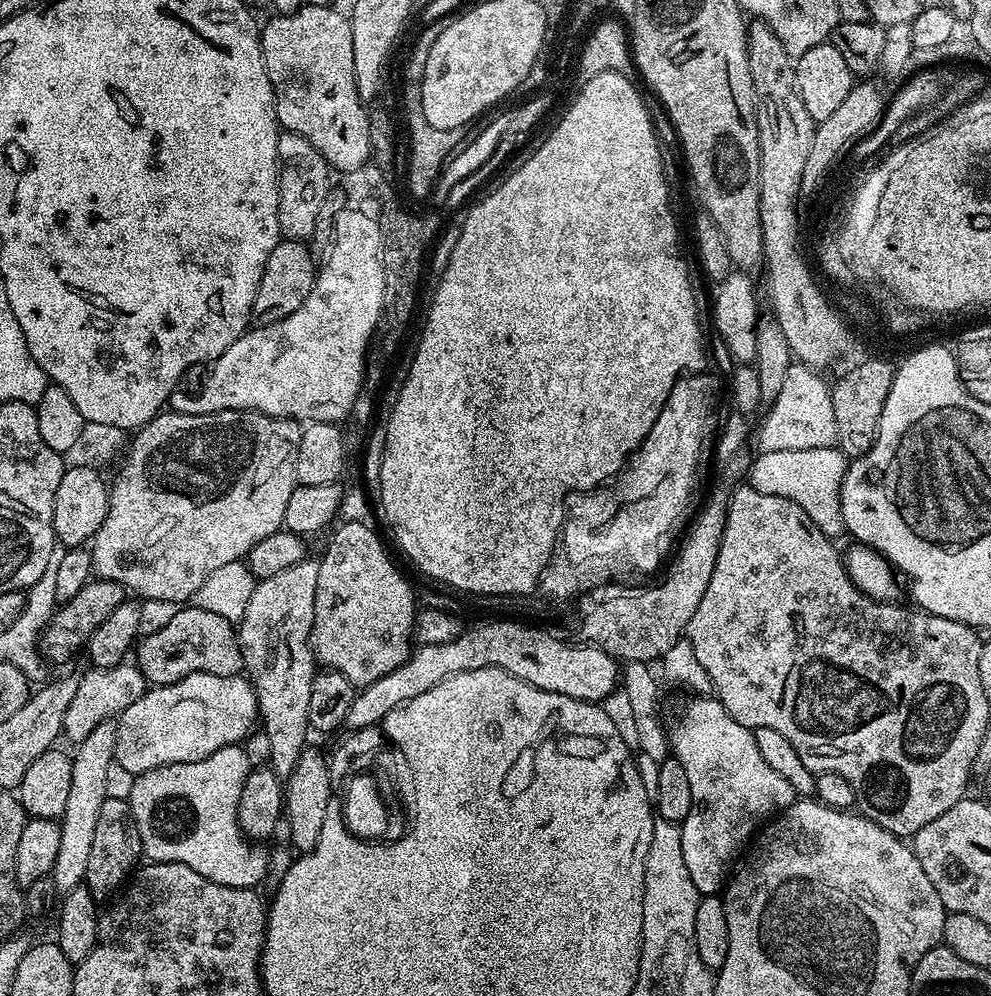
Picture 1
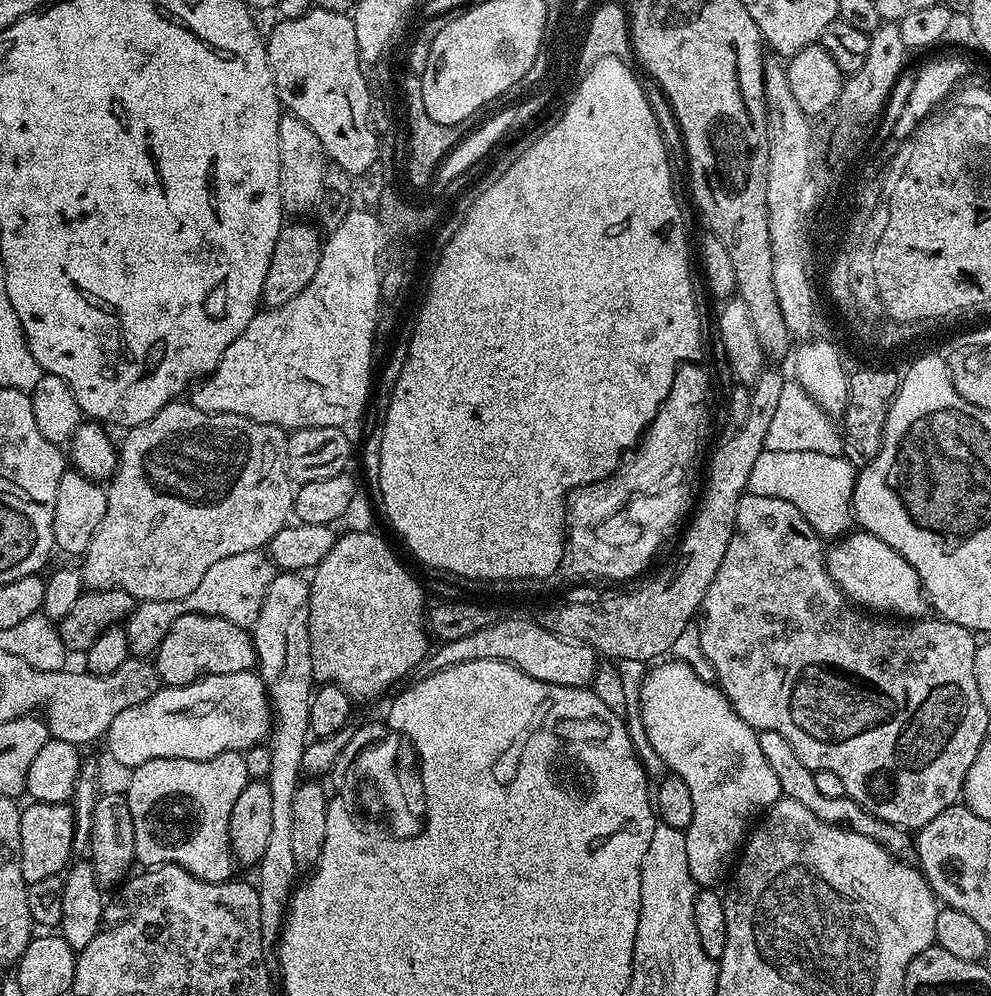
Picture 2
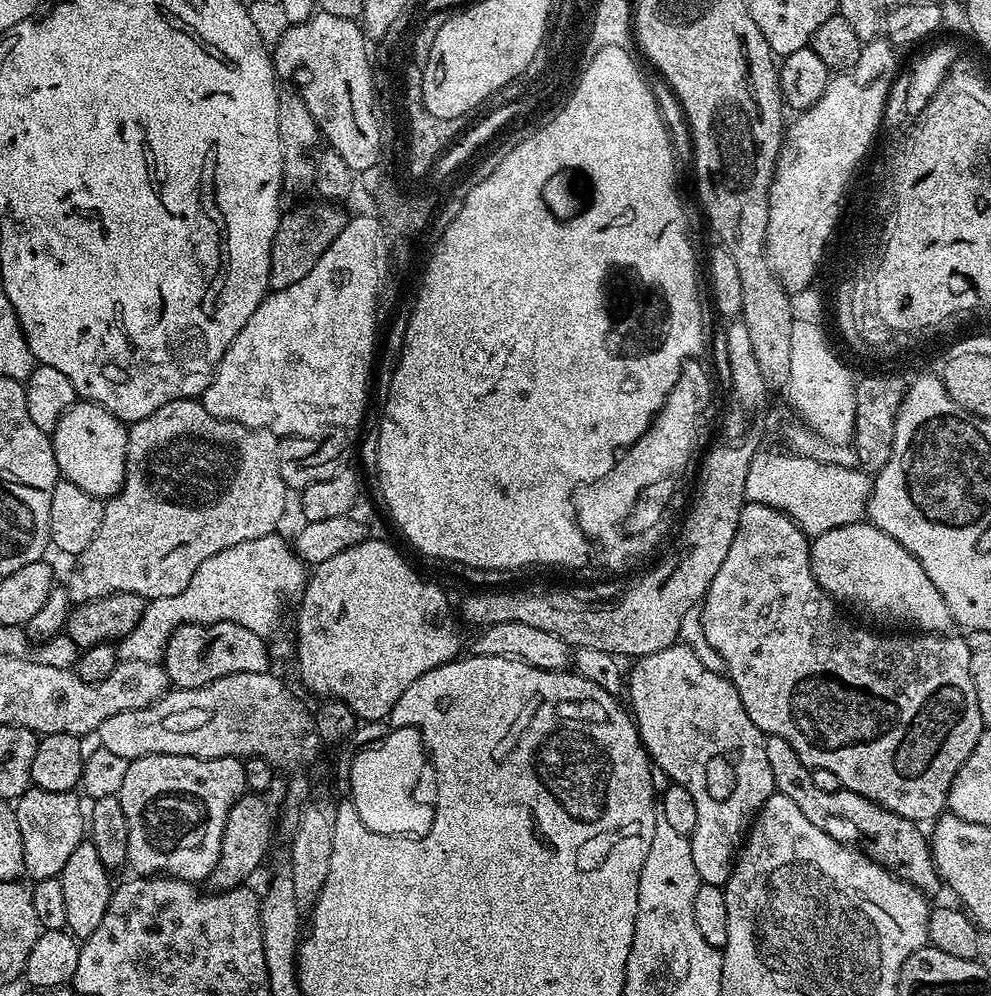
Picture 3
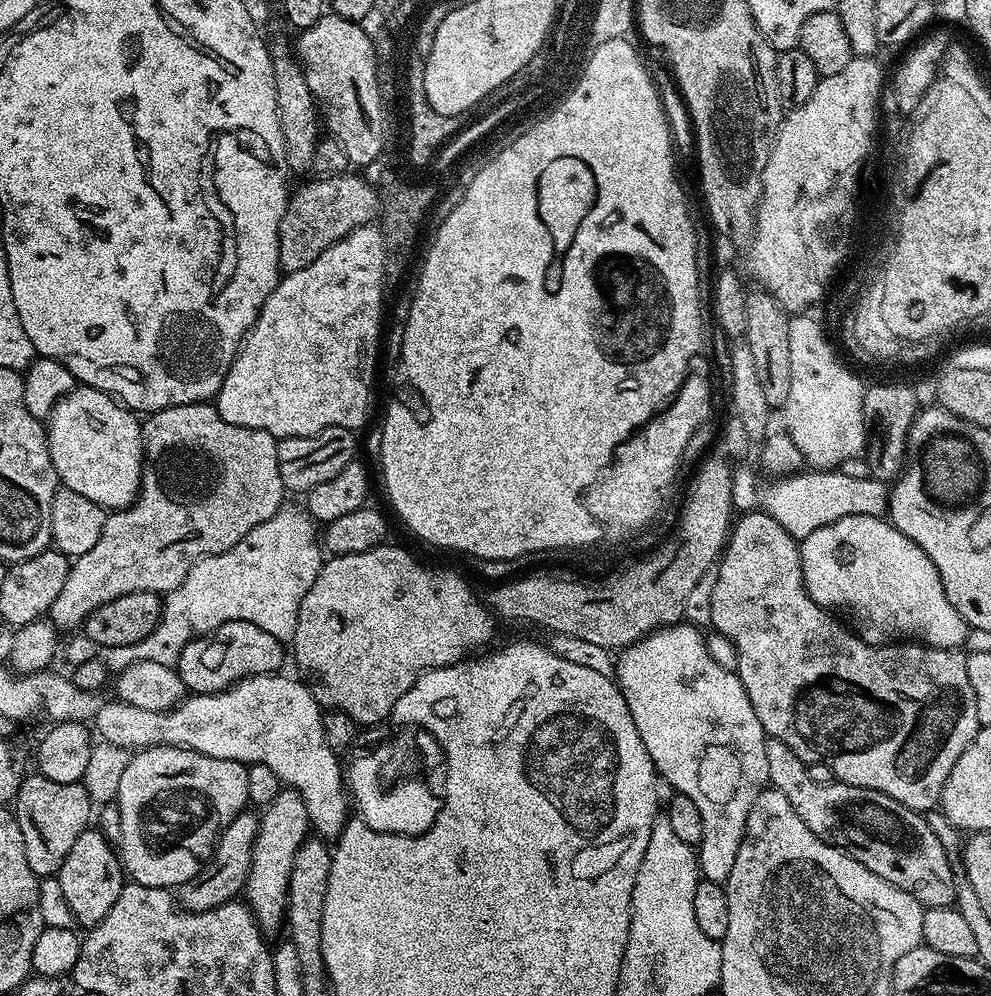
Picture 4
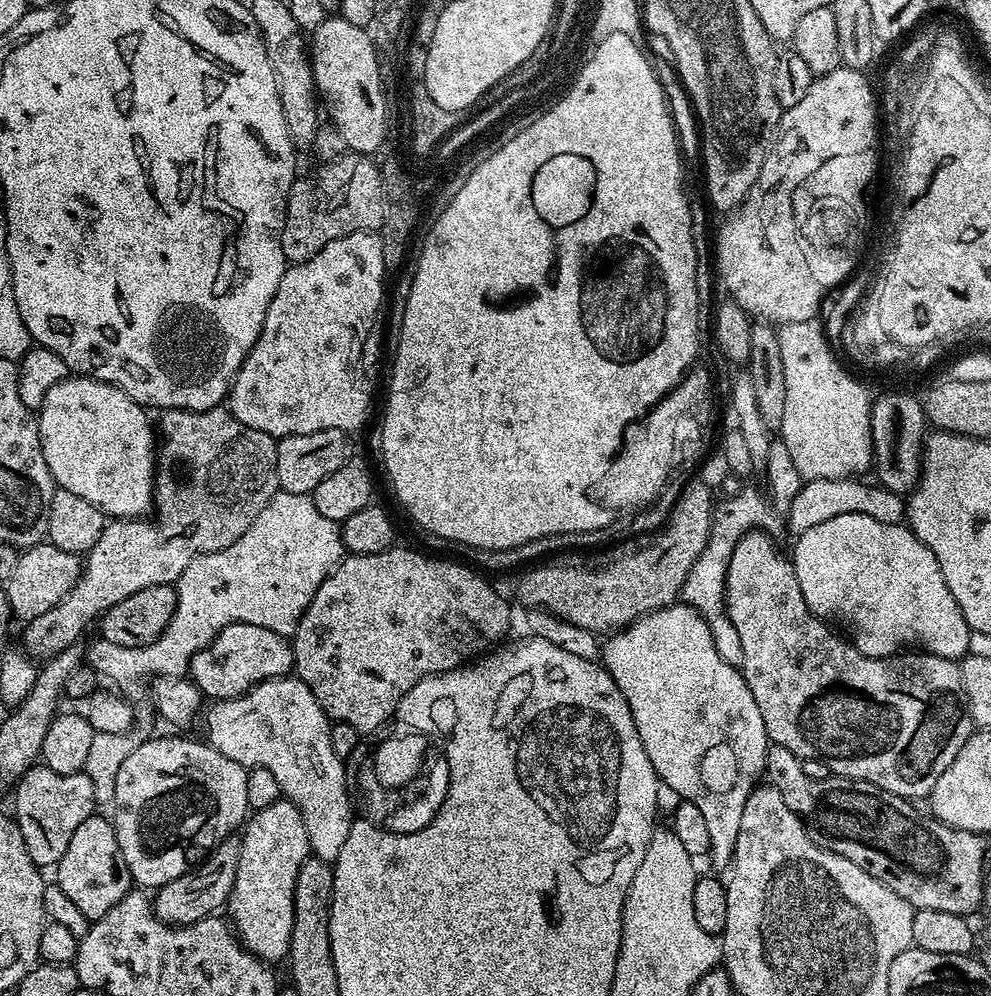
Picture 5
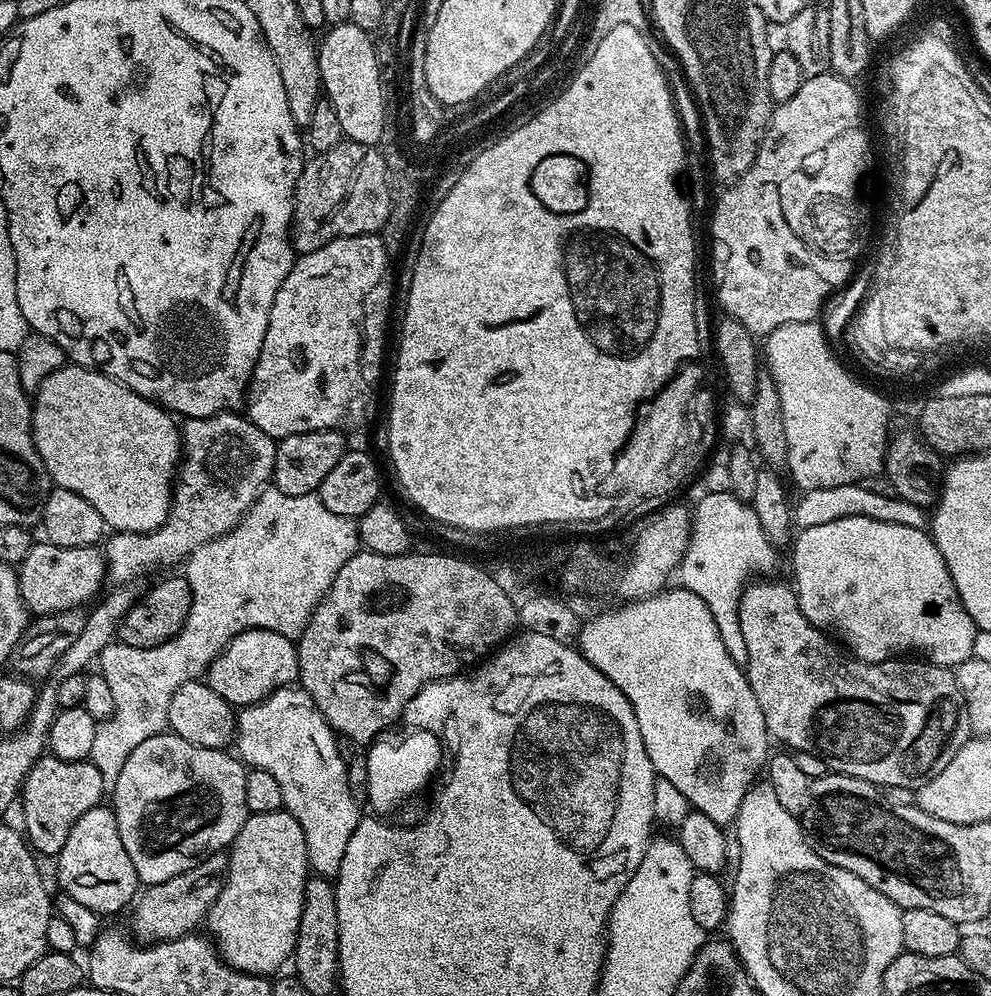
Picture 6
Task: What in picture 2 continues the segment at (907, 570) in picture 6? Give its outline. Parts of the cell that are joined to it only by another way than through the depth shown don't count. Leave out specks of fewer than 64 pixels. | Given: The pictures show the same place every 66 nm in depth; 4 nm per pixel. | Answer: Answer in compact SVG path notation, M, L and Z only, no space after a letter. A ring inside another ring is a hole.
M852 530L833 544L836 545L833 548L831 545L826 552L828 573L853 604L892 618L924 618L929 615L928 598L914 566L910 566L898 550L886 546L882 538L874 538L874 534L863 530Z

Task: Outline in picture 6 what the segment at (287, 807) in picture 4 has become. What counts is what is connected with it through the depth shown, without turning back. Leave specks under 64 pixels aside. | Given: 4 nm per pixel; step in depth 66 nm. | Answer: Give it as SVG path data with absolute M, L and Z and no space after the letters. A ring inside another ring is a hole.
M287 810L266 814L251 813L242 830L238 830L238 834L232 839L224 885L206 917L207 935L214 941L220 957L230 967L238 969L239 972L268 978L280 970L275 968L289 963L292 951L296 949L298 922L302 916L302 898L309 875L306 834L302 834L298 818L294 818Z

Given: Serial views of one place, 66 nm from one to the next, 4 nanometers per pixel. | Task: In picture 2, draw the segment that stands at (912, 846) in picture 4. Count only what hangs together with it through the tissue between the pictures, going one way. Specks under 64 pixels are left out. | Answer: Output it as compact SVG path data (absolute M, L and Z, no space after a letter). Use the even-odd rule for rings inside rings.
M761 732L758 735L758 746L762 746L762 754L766 757L766 762L770 762L770 770L774 770L781 793L787 799L802 802L802 806L806 806L806 810L813 812L822 822L841 825L851 832L860 832L866 838L878 841L881 846L893 854L904 854L907 848L909 851L910 840L909 837L908 840L904 837L907 836L905 829L882 822L876 816L871 816L866 809L858 806L858 802L854 802L848 796L825 798L819 792L817 784L814 783L812 769L804 765L802 758L798 758L798 754L794 754L794 746L790 746L790 742L786 742L786 738L782 738L782 734Z

